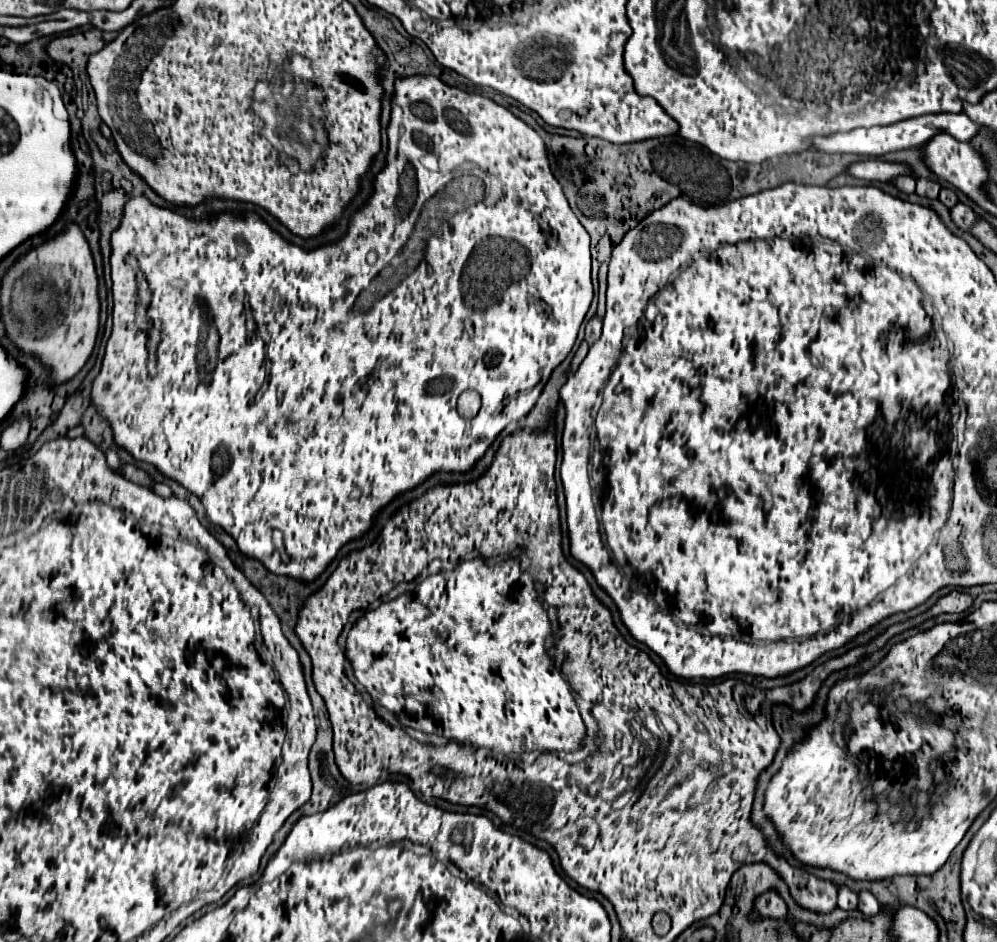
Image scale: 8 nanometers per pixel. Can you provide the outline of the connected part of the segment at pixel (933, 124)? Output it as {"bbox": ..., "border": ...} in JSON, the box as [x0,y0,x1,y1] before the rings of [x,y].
{"bbox":[814,112,978,156],"border":[[[964,112],[950,116],[920,116],[914,120],[904,120],[892,126],[874,126],[874,128],[856,128],[846,134],[832,134],[826,138],[814,138],[814,144],[822,152],[850,152],[858,156],[884,156],[888,152],[920,148],[928,144],[936,134],[950,134],[958,142],[970,142],[978,134],[978,124],[972,122]]]}

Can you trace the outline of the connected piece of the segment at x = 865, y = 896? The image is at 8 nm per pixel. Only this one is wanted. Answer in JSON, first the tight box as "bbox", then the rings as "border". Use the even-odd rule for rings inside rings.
{"bbox":[858,890,880,916],"border":[[[862,890],[859,893],[858,910],[865,915],[876,916],[880,911],[880,905],[875,896],[868,890]]]}

